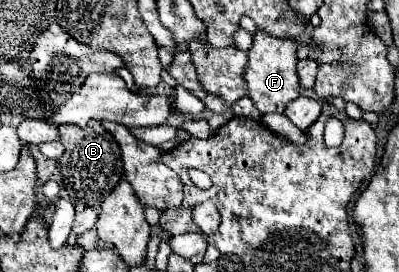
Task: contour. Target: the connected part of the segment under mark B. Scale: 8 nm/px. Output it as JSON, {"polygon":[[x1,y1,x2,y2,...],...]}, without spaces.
{"polygon":[[89,123,87,127,79,125,59,125,61,143,65,145,65,153,57,159,57,167,61,171,61,193,59,197,67,197,73,203,83,203,85,207,99,207,97,203,121,181,121,153,117,143,109,133,101,127,101,123]]}

